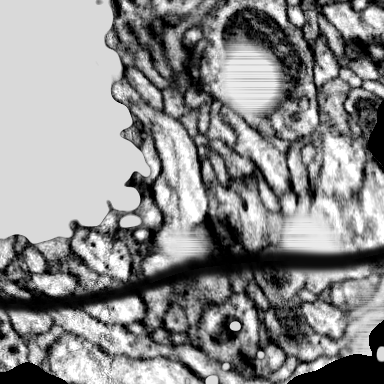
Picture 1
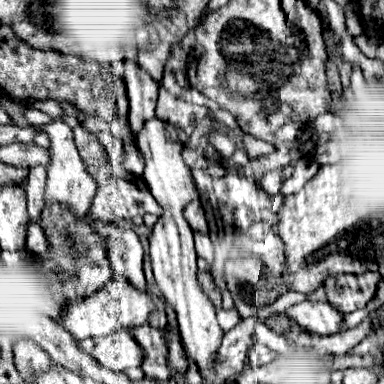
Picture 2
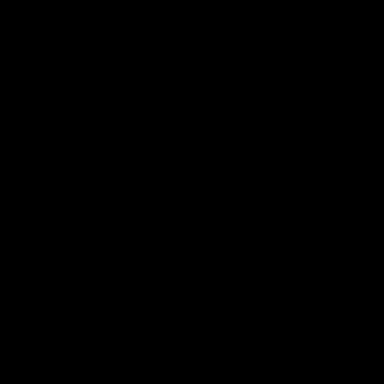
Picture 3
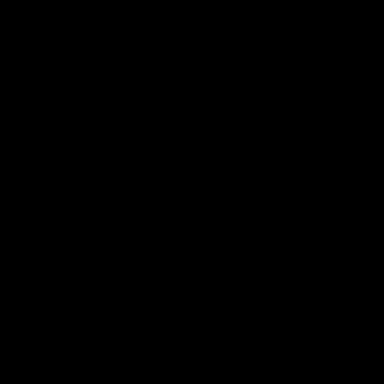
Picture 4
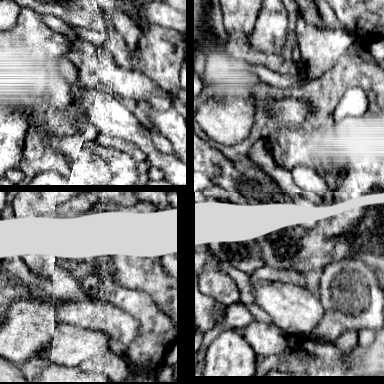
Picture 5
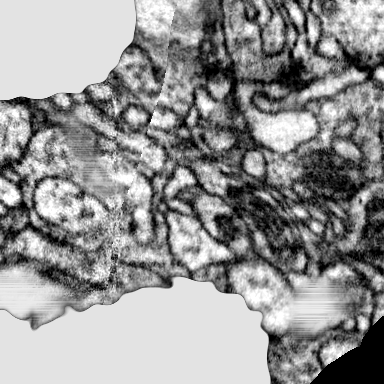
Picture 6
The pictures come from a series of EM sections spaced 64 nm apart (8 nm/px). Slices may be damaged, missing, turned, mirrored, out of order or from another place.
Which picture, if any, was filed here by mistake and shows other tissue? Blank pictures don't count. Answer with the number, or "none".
none

